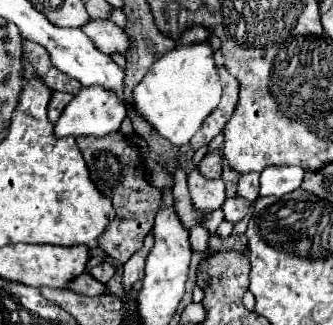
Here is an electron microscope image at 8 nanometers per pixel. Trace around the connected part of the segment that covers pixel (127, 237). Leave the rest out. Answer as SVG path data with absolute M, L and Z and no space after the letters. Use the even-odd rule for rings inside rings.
M111 132L109 136L103 136L103 138L81 136L77 138L77 144L83 152L93 184L97 186L99 192L111 198L115 208L113 222L105 228L103 236L99 236L97 240L99 250L115 258L117 262L125 264L131 258L131 254L143 246L143 238L153 228L153 220L161 202L161 192L149 184L147 172L139 154L135 152L135 148L129 146L127 138L121 132Z

